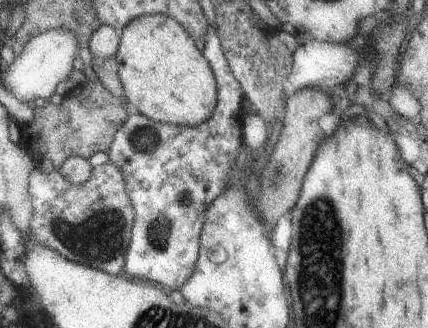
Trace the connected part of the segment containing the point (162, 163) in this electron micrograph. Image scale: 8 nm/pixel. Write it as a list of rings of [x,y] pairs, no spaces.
[[[211,25],[207,27],[207,33],[205,33],[202,54],[216,81],[217,97],[211,117],[195,127],[179,126],[155,122],[141,115],[134,108],[130,108],[125,121],[113,134],[106,150],[108,161],[121,171],[125,191],[127,191],[127,197],[134,211],[122,274],[132,279],[154,281],[157,285],[163,285],[166,292],[179,289],[191,277],[197,261],[201,225],[205,221],[205,209],[211,205],[211,201],[219,193],[223,193],[223,187],[227,185],[229,169],[239,158],[241,145],[244,143],[242,136],[243,92],[241,85],[229,69],[216,29]]]

